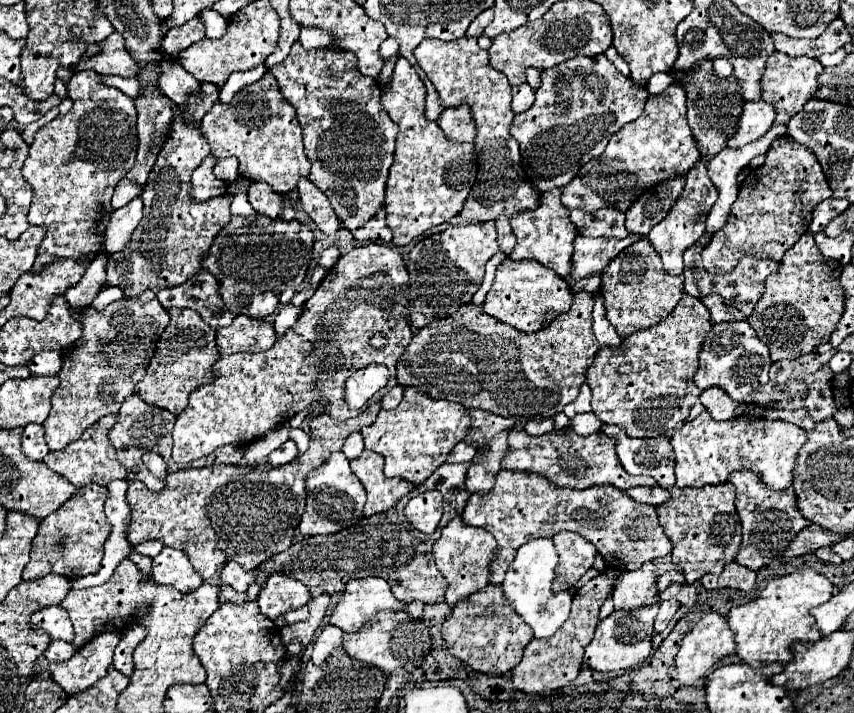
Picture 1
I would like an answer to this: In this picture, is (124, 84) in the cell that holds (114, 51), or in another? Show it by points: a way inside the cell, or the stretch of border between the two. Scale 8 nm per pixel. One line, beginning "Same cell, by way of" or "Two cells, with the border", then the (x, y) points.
Two cells, with the border (101, 76), (118, 75), (124, 78), (136, 77)

